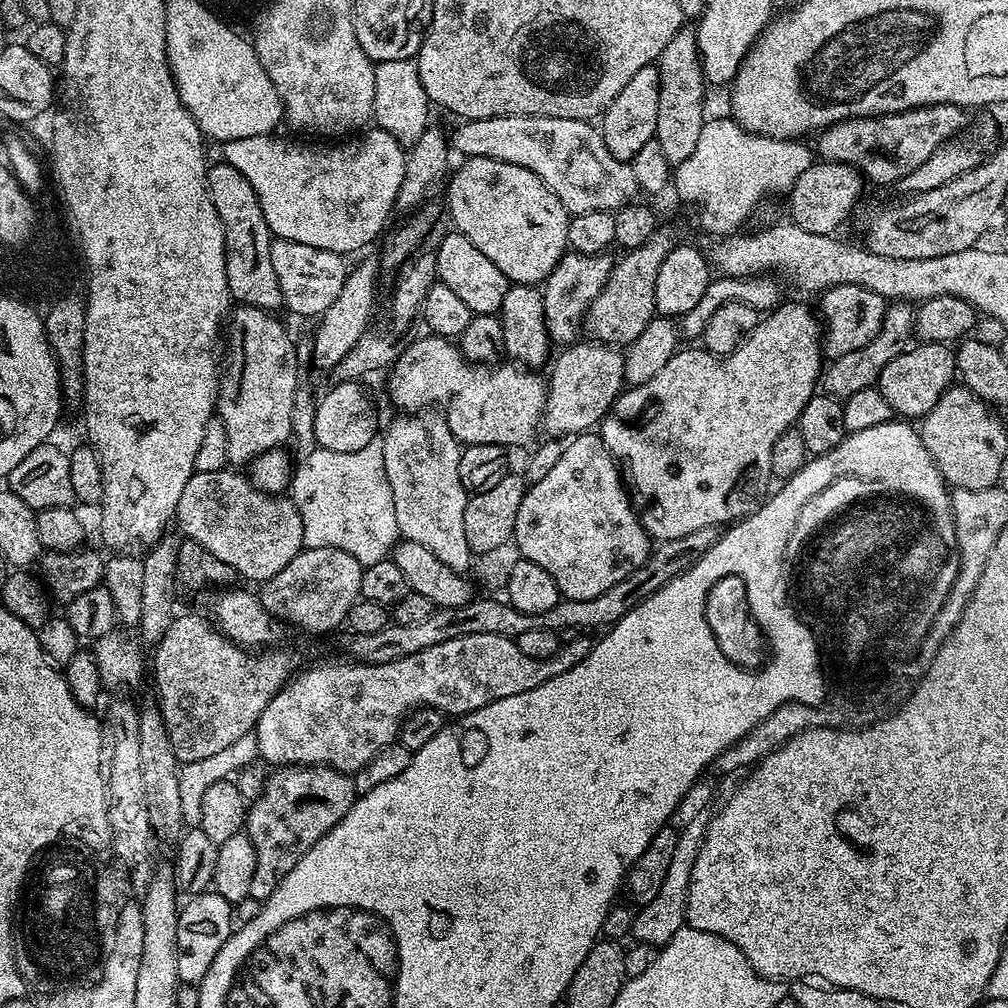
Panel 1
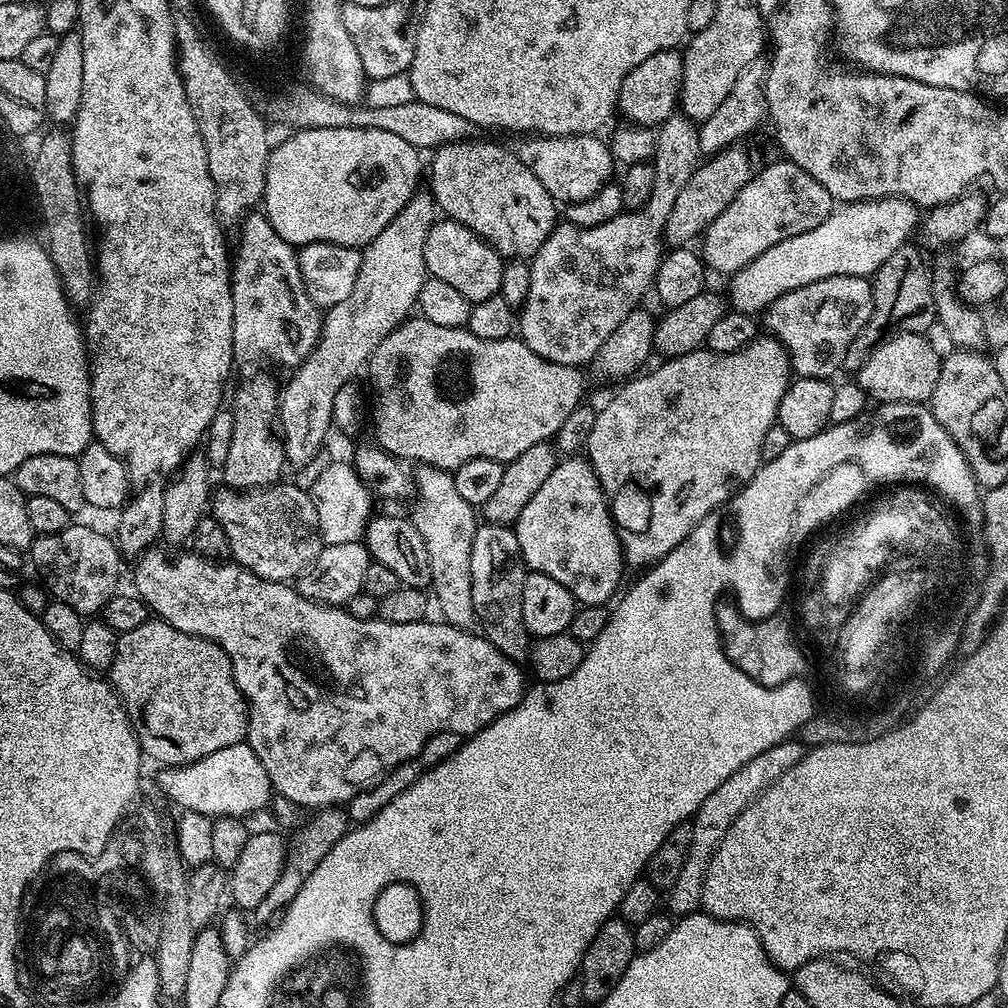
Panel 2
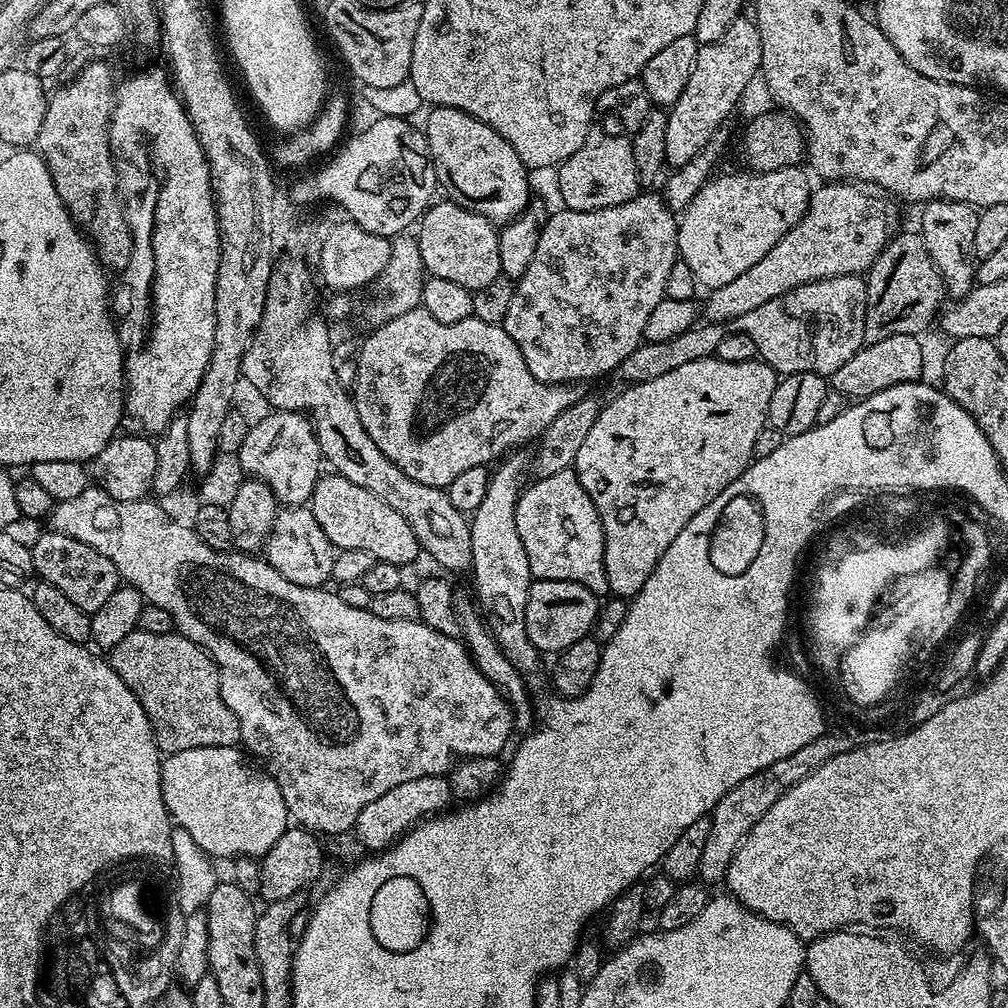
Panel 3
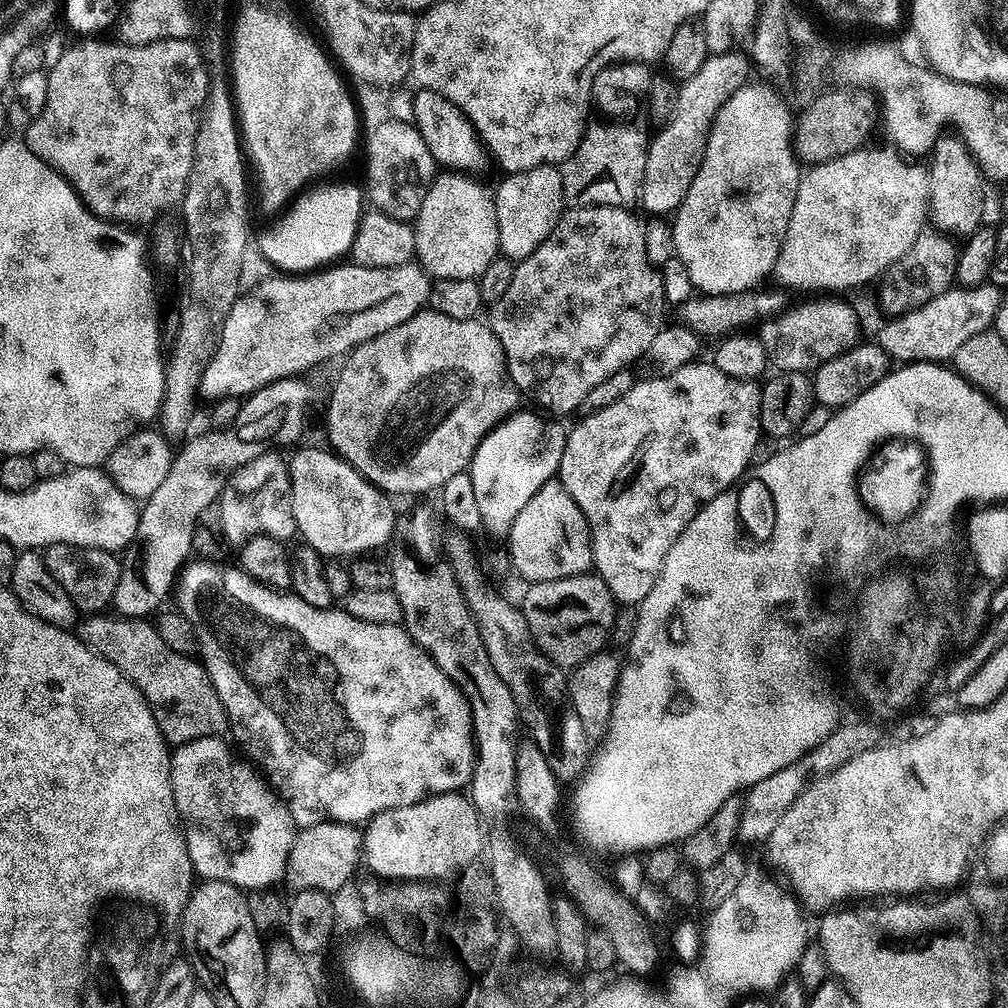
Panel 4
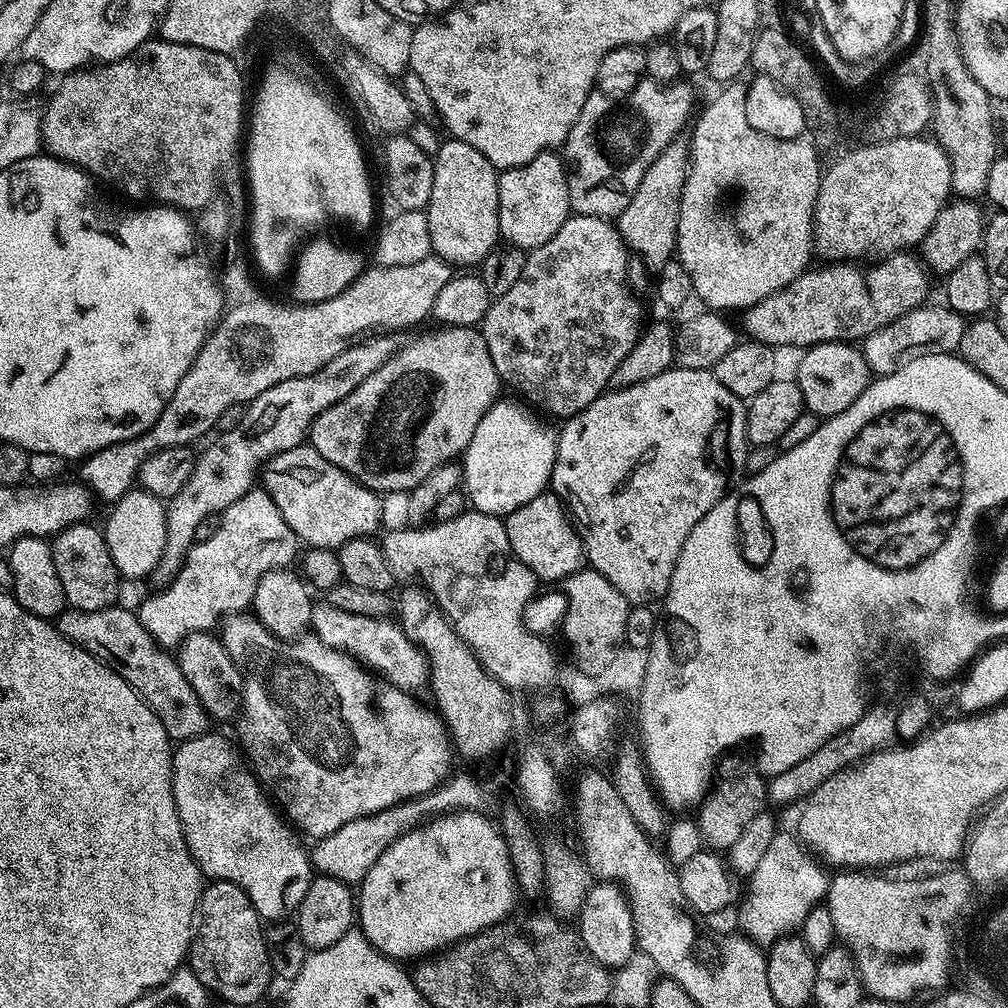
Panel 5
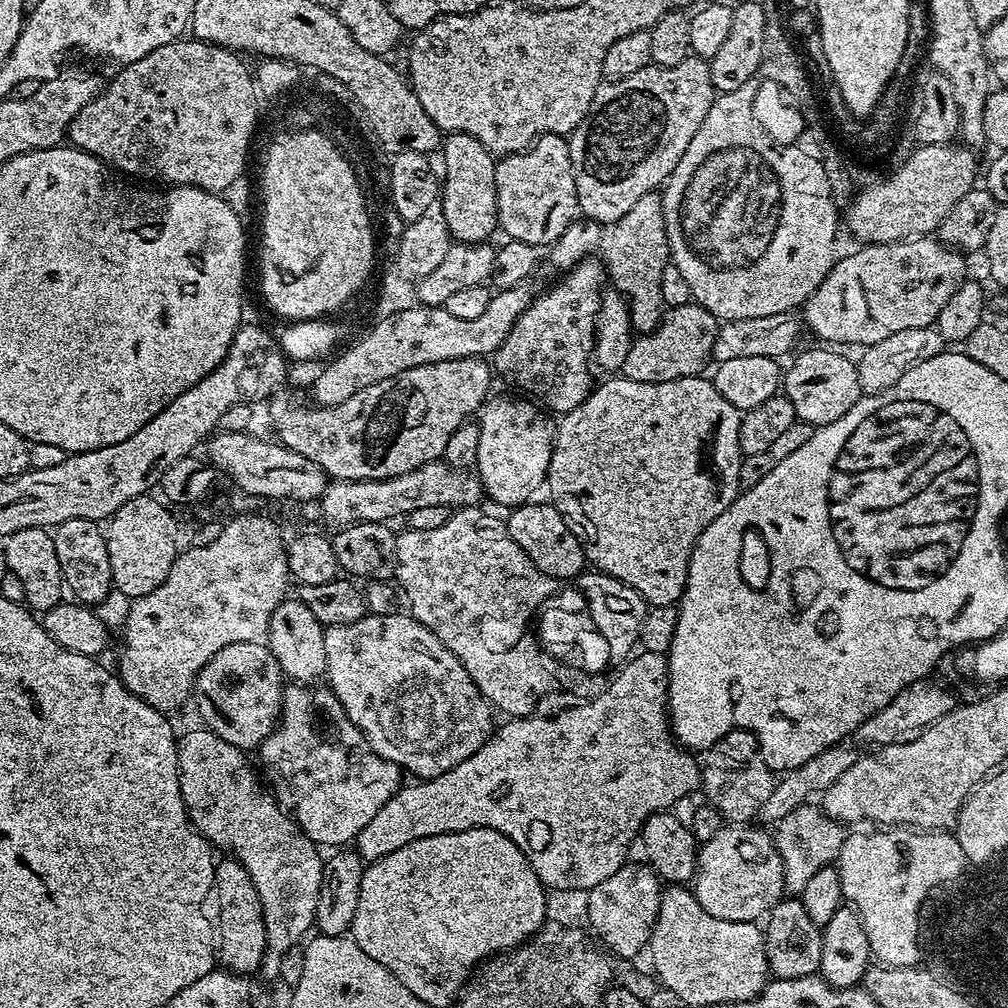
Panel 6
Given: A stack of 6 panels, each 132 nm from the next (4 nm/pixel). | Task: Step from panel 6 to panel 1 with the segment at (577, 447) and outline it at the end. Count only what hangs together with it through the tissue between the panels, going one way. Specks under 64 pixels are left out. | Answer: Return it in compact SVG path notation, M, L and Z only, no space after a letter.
M781 302L757 322L752 333L730 355L715 356L713 352L700 346L688 346L688 349L685 347L683 350L677 350L670 358L670 362L666 362L666 366L662 366L662 370L658 370L654 378L650 378L650 382L642 382L629 387L617 396L611 410L604 415L604 419L598 425L598 435L607 446L608 453L616 461L625 485L629 489L636 488L637 494L644 499L644 512L642 508L639 513L640 524L653 541L682 538L686 534L694 534L694 530L731 525L747 516L769 495L768 483L773 483L774 480L770 470L770 450L774 442L782 438L786 429L793 427L799 421L806 402L810 402L810 398L817 391L822 380L822 363L820 364L820 360L822 361L822 324L817 313L813 309L812 312L804 304Z

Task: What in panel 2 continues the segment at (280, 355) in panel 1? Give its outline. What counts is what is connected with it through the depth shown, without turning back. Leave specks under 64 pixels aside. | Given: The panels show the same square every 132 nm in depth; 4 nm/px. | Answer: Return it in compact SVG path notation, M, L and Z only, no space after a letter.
M252 376L236 392L230 411L234 418L234 438L230 441L230 454L222 465L223 483L237 490L271 488L281 479L286 469L284 445L274 425L278 420L280 392L278 384L268 376Z

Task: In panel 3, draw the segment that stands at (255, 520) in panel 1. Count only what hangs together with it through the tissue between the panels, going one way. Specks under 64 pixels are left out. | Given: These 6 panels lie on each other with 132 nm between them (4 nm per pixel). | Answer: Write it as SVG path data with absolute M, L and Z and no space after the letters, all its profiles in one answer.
M288 506L277 515L276 524L268 535L262 549L270 566L290 582L307 588L319 588L329 583L336 552L330 538L322 530L318 518L314 518L311 507Z

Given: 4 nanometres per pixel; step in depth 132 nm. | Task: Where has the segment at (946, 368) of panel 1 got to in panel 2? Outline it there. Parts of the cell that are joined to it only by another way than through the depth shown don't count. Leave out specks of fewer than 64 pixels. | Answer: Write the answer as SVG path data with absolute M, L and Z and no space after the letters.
M903 332L889 336L878 345L854 376L855 383L862 386L869 401L882 404L924 404L931 401L934 386L938 386L942 356L936 353L928 338L919 332Z

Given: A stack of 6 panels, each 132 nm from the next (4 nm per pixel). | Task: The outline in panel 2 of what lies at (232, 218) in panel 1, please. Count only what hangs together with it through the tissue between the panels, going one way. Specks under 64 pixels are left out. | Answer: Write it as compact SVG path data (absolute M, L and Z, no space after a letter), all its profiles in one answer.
M256 210L243 217L240 226L240 245L237 248L235 245L235 260L231 267L232 301L234 302L232 359L237 365L272 363L281 364L282 367L288 368L287 370L295 370L315 350L320 340L322 309L312 301L310 294L306 294L297 249L287 244L276 233L263 211Z

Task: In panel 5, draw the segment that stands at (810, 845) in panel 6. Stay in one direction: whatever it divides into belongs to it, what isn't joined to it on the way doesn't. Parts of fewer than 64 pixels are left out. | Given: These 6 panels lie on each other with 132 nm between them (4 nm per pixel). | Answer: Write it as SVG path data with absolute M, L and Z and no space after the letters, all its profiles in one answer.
M777 831L762 862L758 862L758 870L754 870L754 874L746 880L748 893L740 904L739 931L757 946L771 946L785 936L793 935L806 914L810 914L810 910L828 895L829 873L823 872L825 869L809 855L799 839L789 832Z

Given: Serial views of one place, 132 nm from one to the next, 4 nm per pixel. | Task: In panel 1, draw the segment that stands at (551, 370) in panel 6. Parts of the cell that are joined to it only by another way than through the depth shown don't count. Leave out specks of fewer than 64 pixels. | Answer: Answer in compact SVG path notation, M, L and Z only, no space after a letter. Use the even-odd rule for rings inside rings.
M682 26L678 29L674 38L666 42L666 50L662 50L658 67L660 89L658 90L658 126L655 140L658 146L662 146L662 154L666 154L668 165L675 166L686 162L694 146L698 146L698 134L702 134L702 126L706 119L706 113L704 113L706 81L700 66L695 27ZM569 250L560 259L558 266L554 266L551 274L544 279L544 321L548 339L553 345L571 346L577 343L579 336L576 335L581 335L584 316L590 310L592 300L598 298L602 286L607 282L613 263L613 257L608 257L608 254Z

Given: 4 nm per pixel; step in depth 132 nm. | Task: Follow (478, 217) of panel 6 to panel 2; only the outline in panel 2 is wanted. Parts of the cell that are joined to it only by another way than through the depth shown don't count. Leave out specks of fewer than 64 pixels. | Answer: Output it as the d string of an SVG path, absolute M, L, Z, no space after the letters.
M447 218L437 219L426 234L424 267L428 276L442 278L442 282L455 286L470 301L477 302L497 295L502 286L502 270L505 261L474 230L462 226L462 222Z

